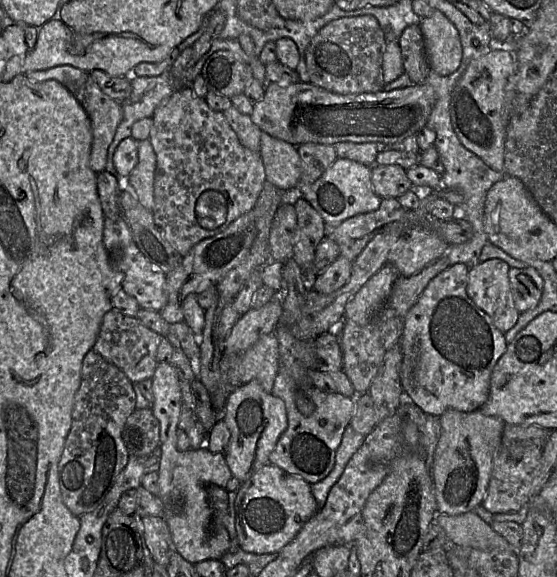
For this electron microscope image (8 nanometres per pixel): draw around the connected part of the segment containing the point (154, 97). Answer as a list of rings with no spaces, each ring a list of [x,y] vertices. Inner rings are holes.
[[[169,71],[155,77],[130,76],[131,95],[121,102],[123,119],[108,148],[105,170],[115,173],[114,154],[120,142],[132,134],[133,124],[144,118],[152,118],[156,108],[176,91],[176,81]]]

